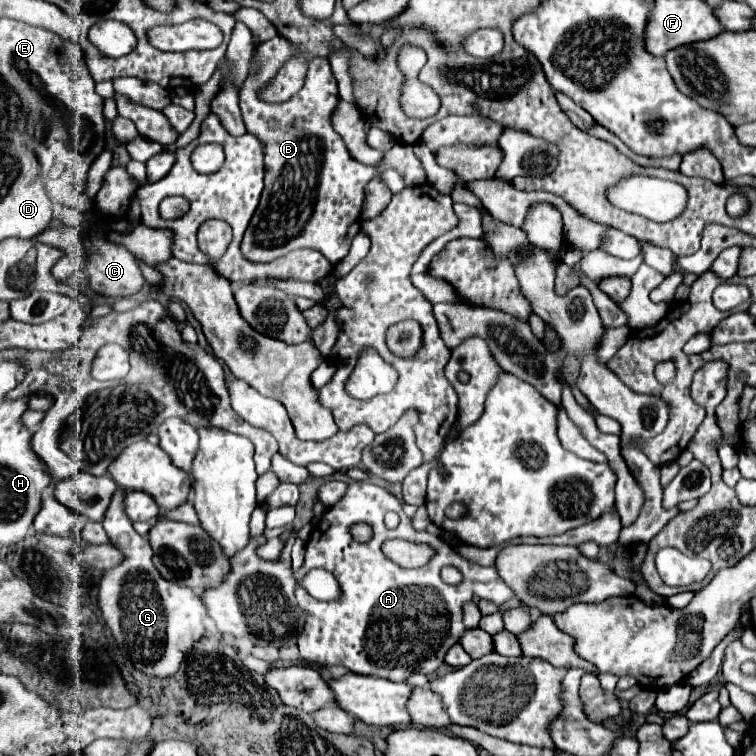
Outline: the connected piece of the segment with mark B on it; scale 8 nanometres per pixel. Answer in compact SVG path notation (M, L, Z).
M274 36L256 46L252 72L248 72L244 88L240 88L240 110L246 130L266 142L266 186L256 214L246 228L242 254L248 256L248 260L270 262L296 248L312 248L324 254L330 264L338 264L350 252L352 238L360 230L366 184L376 178L382 168L356 162L348 154L342 138L332 130L330 114L340 96L328 60L314 58L310 62L302 90L288 102L268 104L256 96L256 92L276 76L290 54L292 48L282 36Z

